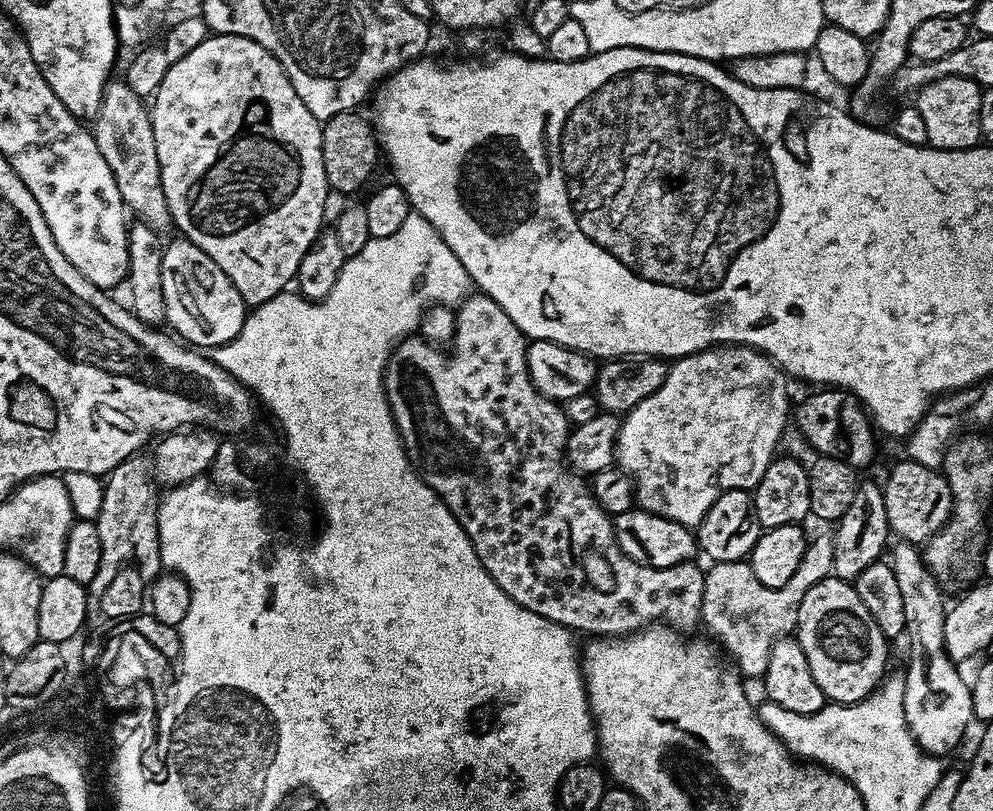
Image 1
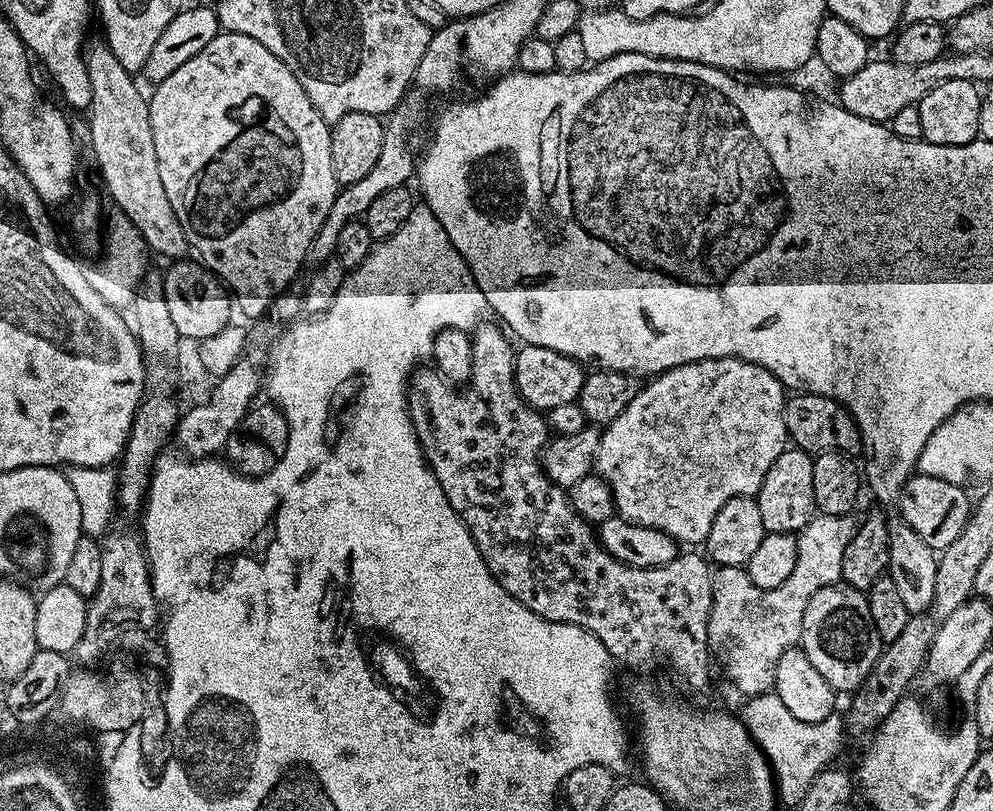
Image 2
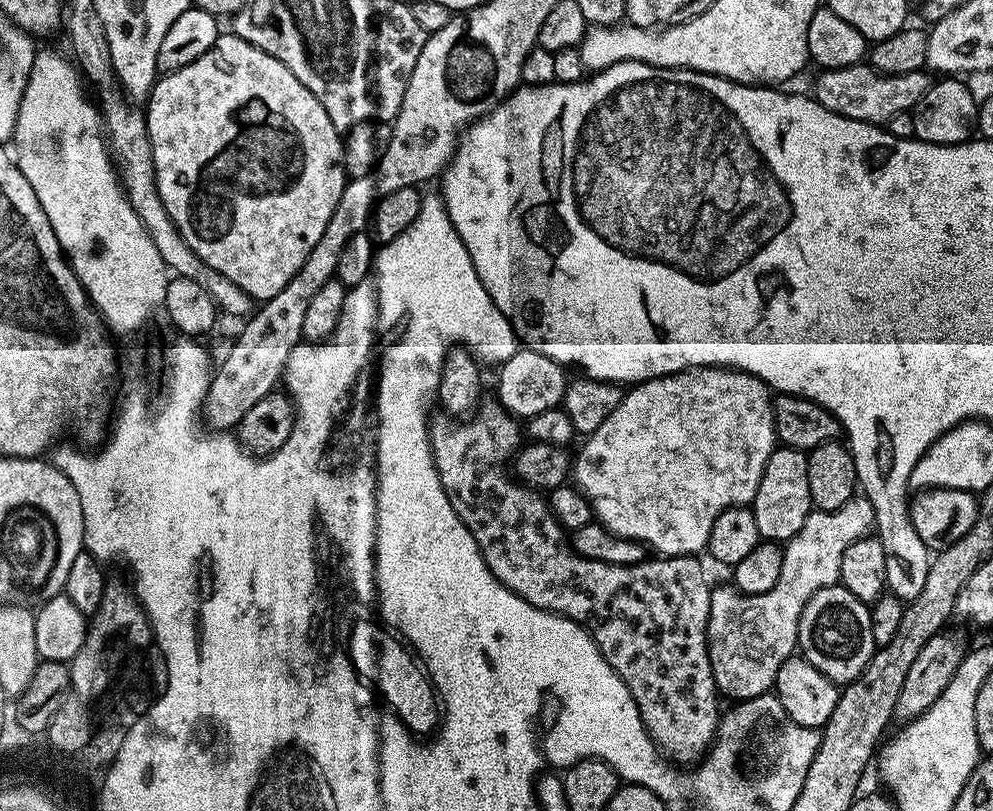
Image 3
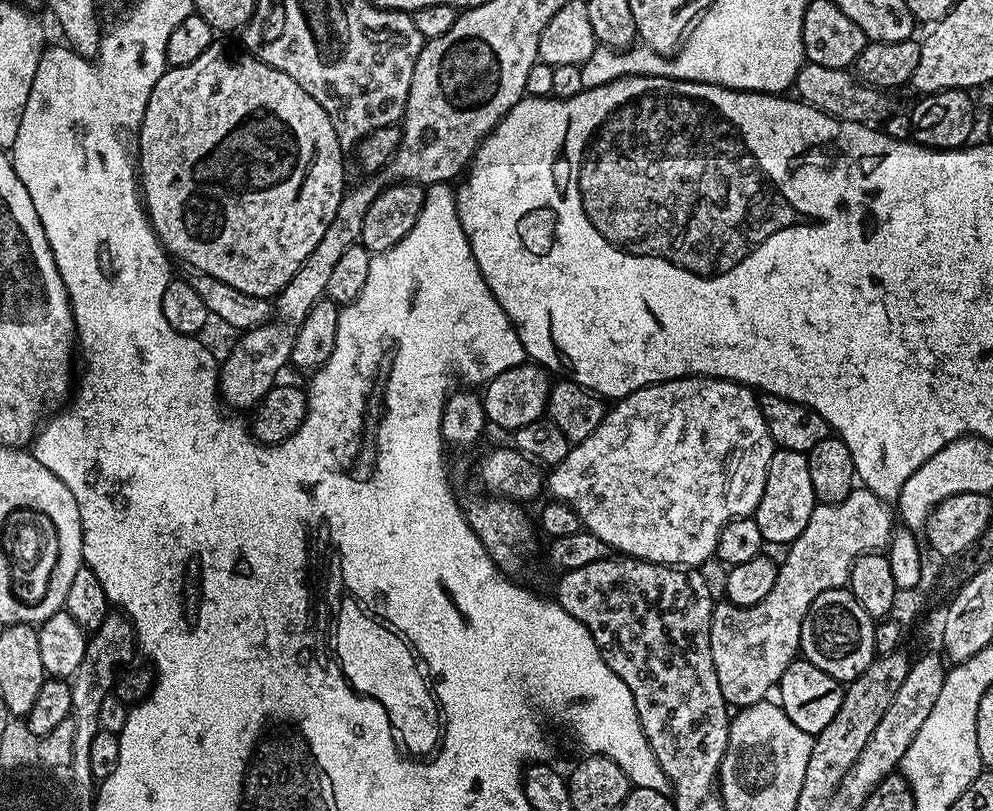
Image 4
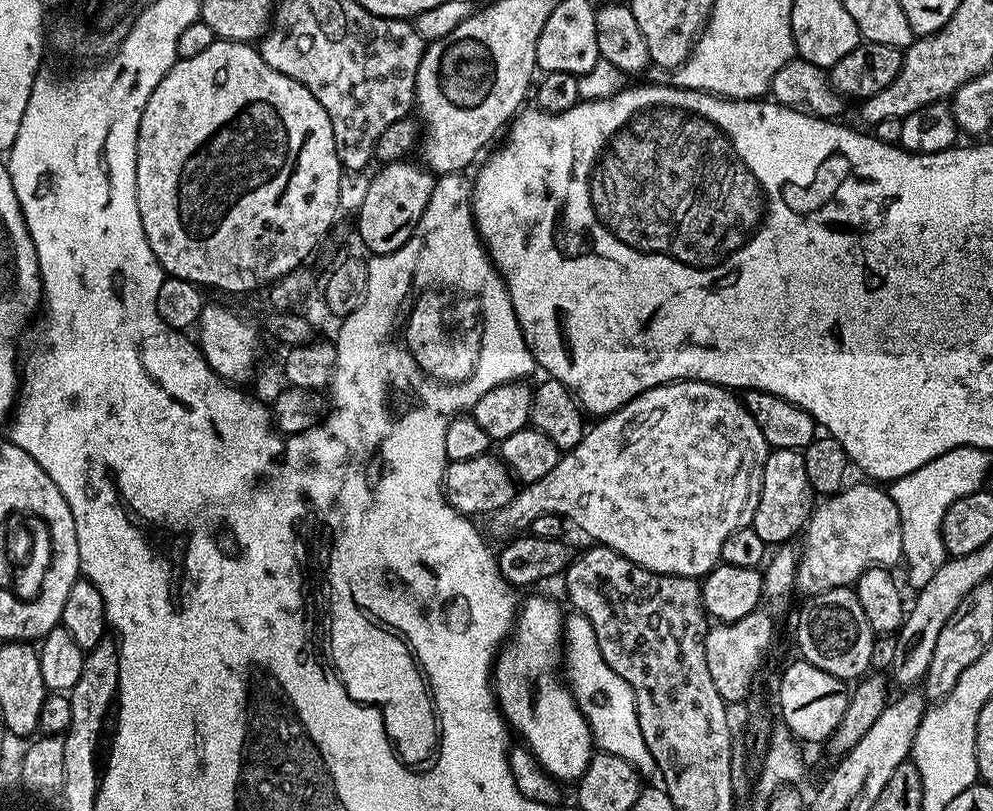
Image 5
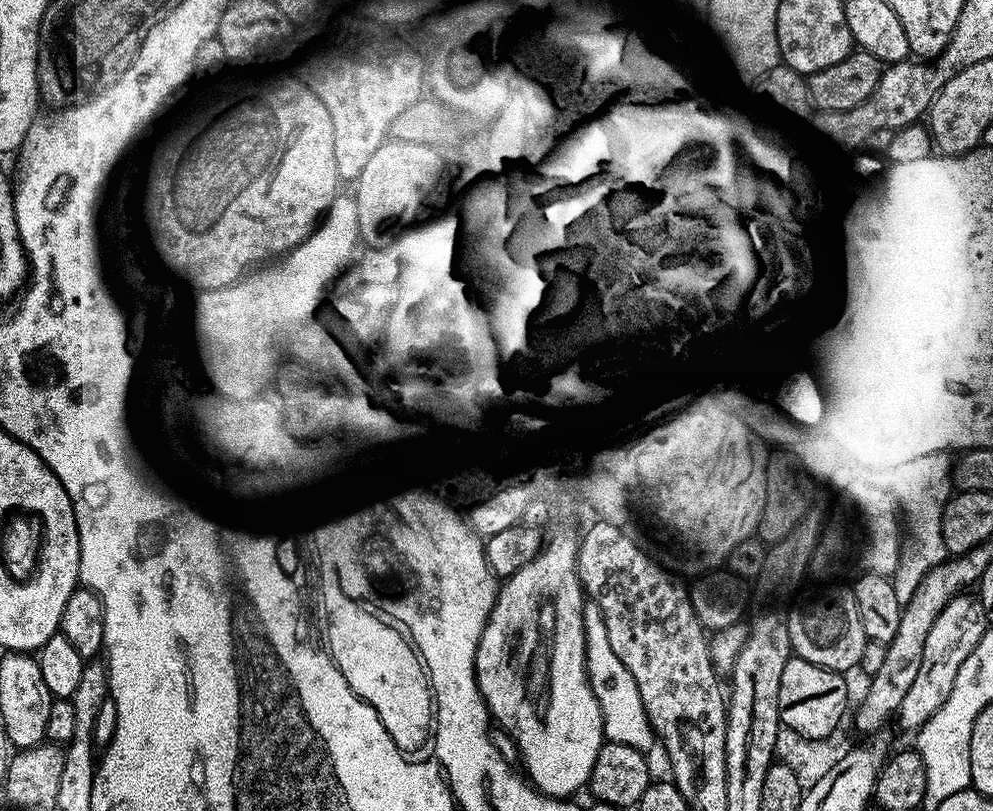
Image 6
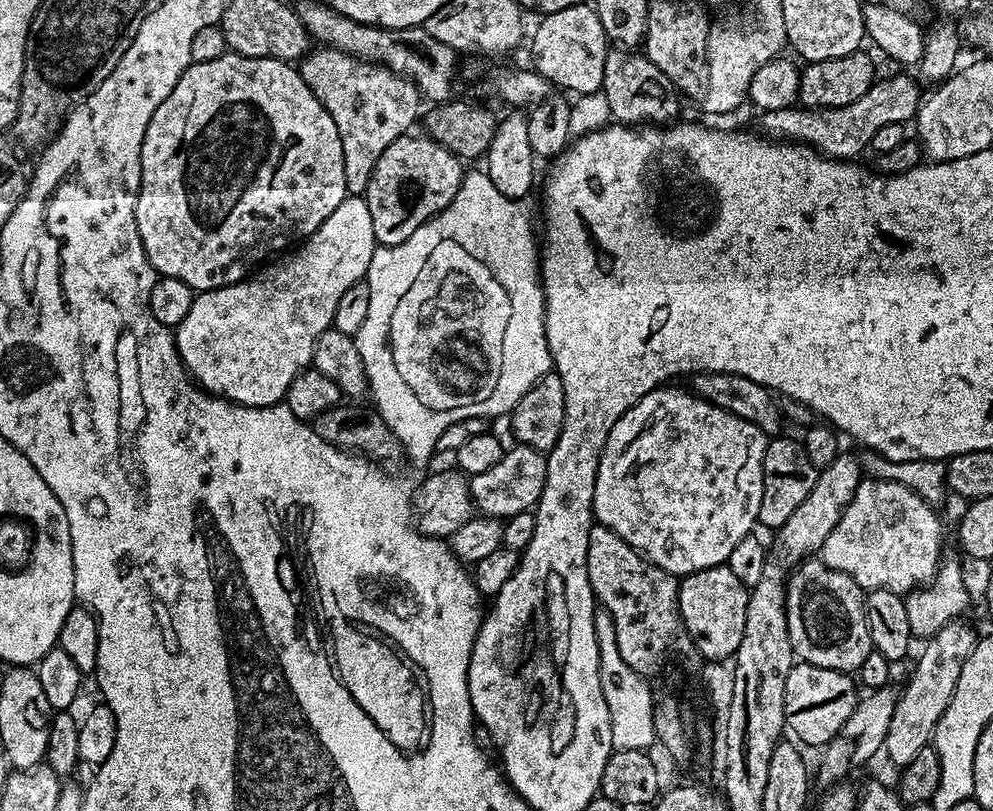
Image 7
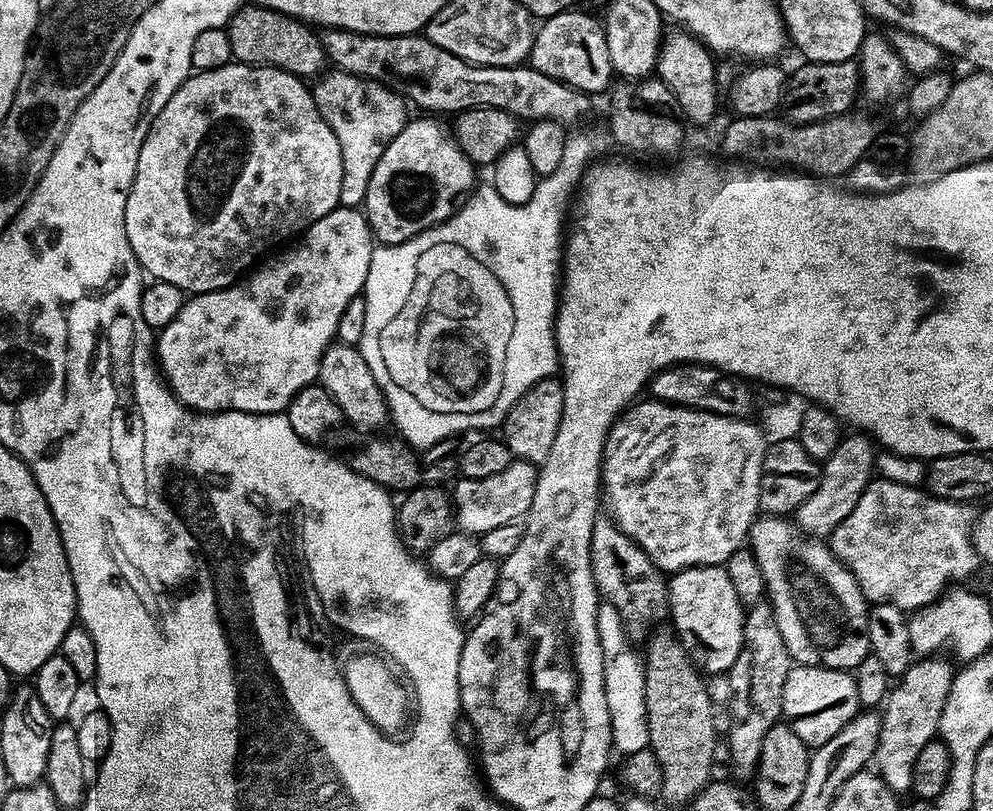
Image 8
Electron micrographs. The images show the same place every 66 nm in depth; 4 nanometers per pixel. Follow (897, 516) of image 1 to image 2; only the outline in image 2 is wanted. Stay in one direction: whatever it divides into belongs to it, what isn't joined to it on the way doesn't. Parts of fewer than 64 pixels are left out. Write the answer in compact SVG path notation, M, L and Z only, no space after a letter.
M913 474L909 476L903 490L900 491L899 519L904 520L906 526L914 530L914 534L918 534L922 542L926 542L926 546L930 546L933 552L939 554L946 546L950 546L950 542L958 538L958 534L962 534L968 517L972 514L973 501L971 499L968 501L964 491L961 485L951 484L942 478Z

